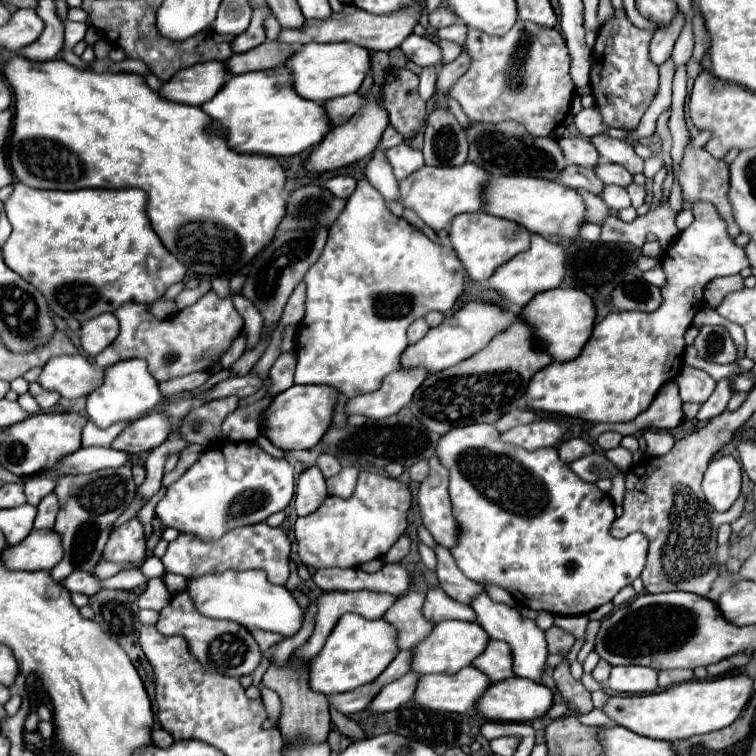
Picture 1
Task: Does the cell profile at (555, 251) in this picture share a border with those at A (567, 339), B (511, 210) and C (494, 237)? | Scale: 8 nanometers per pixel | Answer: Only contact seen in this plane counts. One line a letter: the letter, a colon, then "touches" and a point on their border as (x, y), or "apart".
A: touches (537, 293)
B: touches (543, 236)
C: touches (508, 260)

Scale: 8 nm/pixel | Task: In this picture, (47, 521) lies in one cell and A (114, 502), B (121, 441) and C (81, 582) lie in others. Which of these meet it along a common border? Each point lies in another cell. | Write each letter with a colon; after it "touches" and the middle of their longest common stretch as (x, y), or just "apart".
A: touches (55, 517)
B: apart
C: apart

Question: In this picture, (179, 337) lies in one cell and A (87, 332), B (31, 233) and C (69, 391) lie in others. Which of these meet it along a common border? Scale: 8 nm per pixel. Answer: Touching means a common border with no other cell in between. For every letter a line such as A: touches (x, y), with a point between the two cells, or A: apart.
A: touches (113, 339)
B: touches (129, 302)
C: touches (97, 365)

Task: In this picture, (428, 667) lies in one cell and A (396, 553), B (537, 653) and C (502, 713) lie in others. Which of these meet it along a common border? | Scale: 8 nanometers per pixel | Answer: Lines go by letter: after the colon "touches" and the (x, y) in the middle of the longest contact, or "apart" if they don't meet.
A: apart
B: touches (483, 629)
C: apart

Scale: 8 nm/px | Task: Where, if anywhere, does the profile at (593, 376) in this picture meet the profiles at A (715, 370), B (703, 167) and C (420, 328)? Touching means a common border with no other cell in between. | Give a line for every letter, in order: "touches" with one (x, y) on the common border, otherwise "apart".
A: touches (683, 354)
B: touches (718, 213)
C: apart

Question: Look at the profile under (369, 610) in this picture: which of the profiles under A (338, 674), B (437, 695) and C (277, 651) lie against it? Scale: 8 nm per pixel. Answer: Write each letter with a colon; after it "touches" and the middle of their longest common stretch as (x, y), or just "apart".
A: touches (336, 623)
B: apart
C: touches (313, 623)

